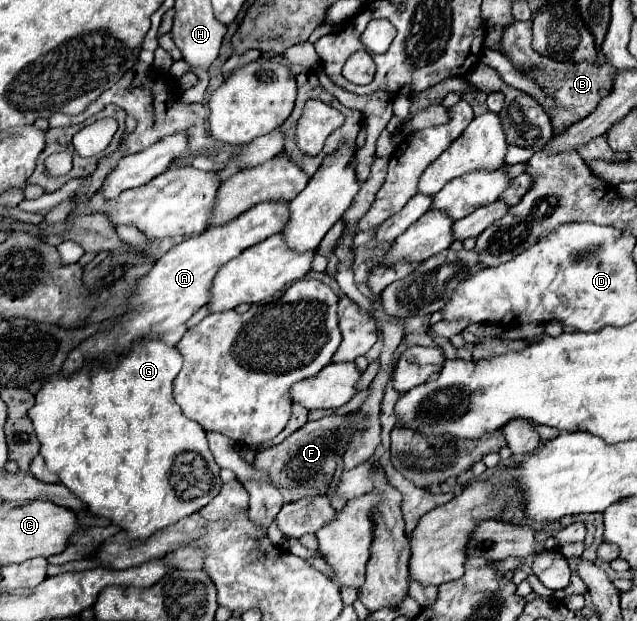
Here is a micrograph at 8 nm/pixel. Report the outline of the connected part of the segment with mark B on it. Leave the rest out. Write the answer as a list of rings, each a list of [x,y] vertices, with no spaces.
[[[517,21],[515,25],[507,27],[503,33],[503,41],[501,41],[501,53],[507,55],[513,63],[513,67],[529,77],[531,81],[535,81],[537,85],[541,85],[543,91],[547,91],[551,97],[555,97],[557,101],[557,109],[571,109],[571,113],[557,113],[557,109],[545,109],[545,113],[551,117],[551,125],[555,131],[563,133],[563,129],[571,127],[573,123],[581,121],[583,117],[587,117],[589,113],[593,113],[593,109],[597,107],[597,103],[601,101],[601,97],[607,97],[613,89],[613,75],[615,69],[613,65],[605,63],[589,63],[589,61],[581,61],[581,63],[573,63],[573,61],[553,61],[551,57],[541,57],[541,53],[537,53],[531,47],[531,21]]]

